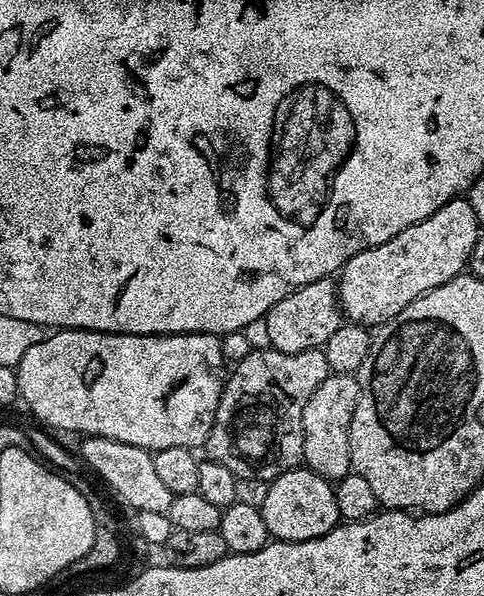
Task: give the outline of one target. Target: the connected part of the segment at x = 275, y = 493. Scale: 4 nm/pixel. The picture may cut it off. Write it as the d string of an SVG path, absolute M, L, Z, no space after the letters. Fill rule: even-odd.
M308 468L289 470L276 476L265 487L266 495L260 501L264 524L268 524L271 539L279 542L316 540L339 525L336 496L331 479L321 478Z

